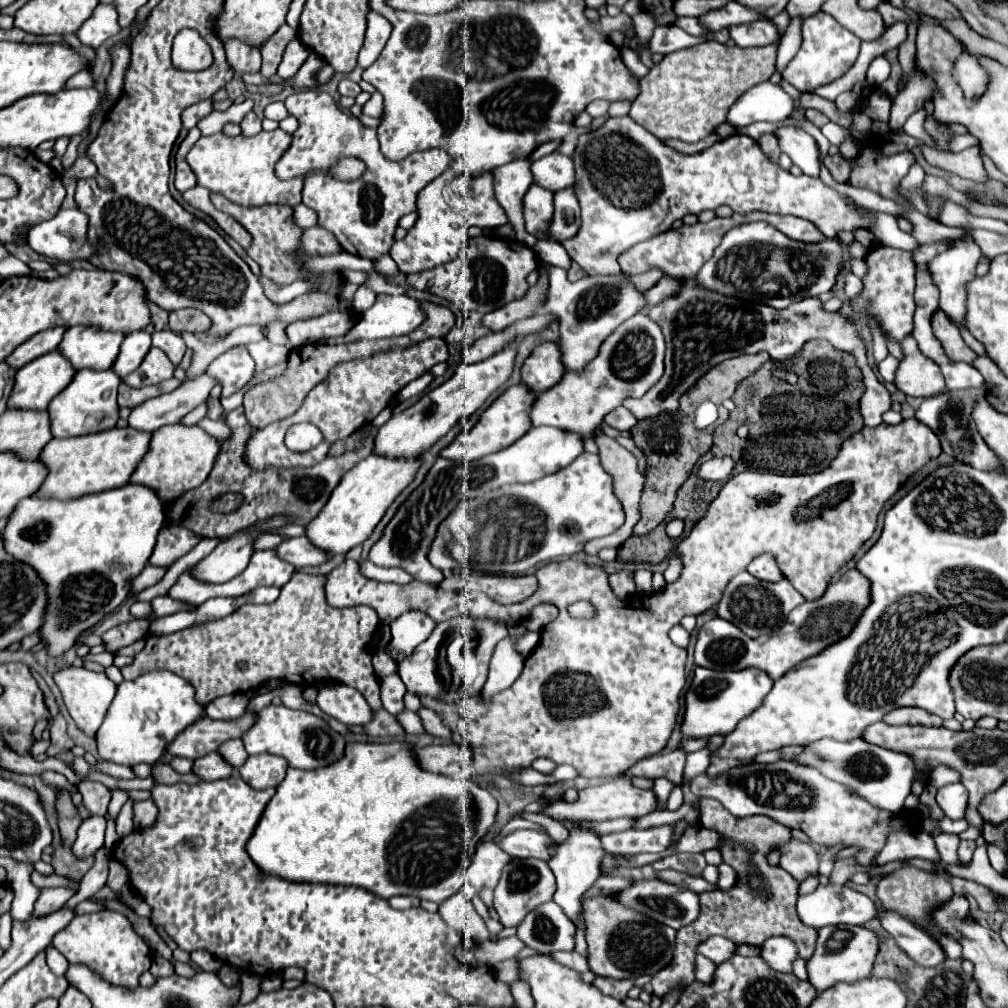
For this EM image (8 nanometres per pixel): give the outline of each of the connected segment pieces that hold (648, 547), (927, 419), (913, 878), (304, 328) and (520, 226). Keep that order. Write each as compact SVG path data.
M662 522L652 532L644 536L632 536L618 548L618 560L622 562L650 562L658 564L668 556L668 550L672 550L680 540L672 540L666 534L666 524Z
M968 388L968 390L946 390L942 394L930 396L922 402L920 412L916 410L916 418L920 422L924 422L926 426L932 428L932 432L938 436L942 450L950 456L954 456L956 460L970 464L974 468L980 470L992 470L998 466L998 458L996 454L986 446L986 442L982 440L982 436L976 430L976 424L972 420L972 410L974 404L986 394L984 388Z
M942 862L936 864L936 872L924 872L924 870L918 870L914 866L904 864L904 866L900 866L900 868L896 868L890 874L880 878L876 894L882 900L884 908L896 910L902 916L912 918L912 920L916 920L920 924L926 924L926 926L930 926L934 930L936 926L932 926L932 922L928 922L928 910L932 910L932 906L936 906L936 902L944 902L944 898L950 898L954 894L948 878L950 876L944 870Z
M328 312L318 318L298 320L298 322L290 324L288 338L290 338L292 346L300 348L300 346L306 346L308 342L314 344L324 338L344 336L356 322L358 322L358 318L352 312Z
M516 160L508 166L500 166L494 170L494 194L498 204L504 208L514 232L516 240L524 246L532 248L538 240L524 230L524 214L522 214L522 198L532 184L532 172L528 160Z

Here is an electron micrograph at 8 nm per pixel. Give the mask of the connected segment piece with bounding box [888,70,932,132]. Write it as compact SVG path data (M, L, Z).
M912 70L906 88L898 92L896 100L892 102L892 114L888 120L888 128L892 132L900 130L906 118L924 106L926 98L932 98L932 82L928 82L928 78L924 78L924 74L920 74L918 70Z

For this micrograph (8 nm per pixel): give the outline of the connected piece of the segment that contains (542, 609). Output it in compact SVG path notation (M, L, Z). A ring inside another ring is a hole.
M538 604L530 614L530 630L540 632L546 624L550 624L558 616L558 608L554 604Z

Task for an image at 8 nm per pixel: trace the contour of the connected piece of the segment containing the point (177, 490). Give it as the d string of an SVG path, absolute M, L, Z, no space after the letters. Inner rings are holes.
M184 424L162 426L160 430L152 432L150 450L144 456L144 460L138 464L130 482L146 484L148 488L156 490L162 500L172 502L180 494L200 486L208 478L220 450L222 450L222 442L218 438L210 436L200 426L184 426Z

